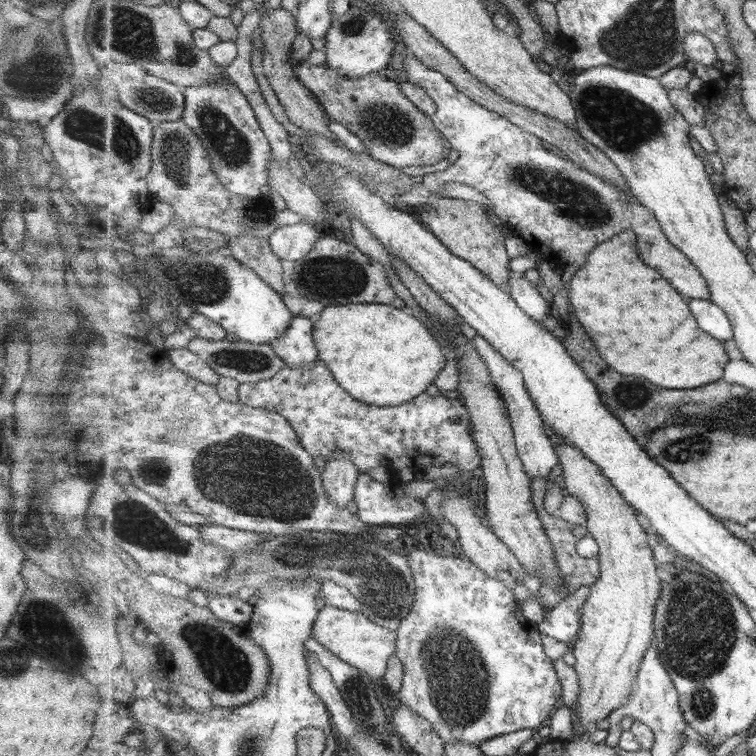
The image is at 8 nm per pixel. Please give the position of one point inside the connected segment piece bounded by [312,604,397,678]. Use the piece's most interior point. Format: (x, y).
(354, 638)

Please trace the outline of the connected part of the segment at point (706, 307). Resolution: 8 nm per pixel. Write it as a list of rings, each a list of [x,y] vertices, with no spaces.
[[[691,299],[689,304],[705,332],[715,335],[722,341],[734,338],[734,326],[726,310],[709,300]]]

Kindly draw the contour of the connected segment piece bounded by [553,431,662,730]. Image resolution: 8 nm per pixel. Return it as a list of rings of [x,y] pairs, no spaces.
[[[553,431],[553,435],[558,438],[555,446],[558,455],[560,456],[560,464],[563,468],[562,475],[564,476],[566,490],[569,495],[576,496],[576,498],[585,505],[586,513],[588,514],[587,530],[588,532],[592,533],[593,537],[595,537],[595,540],[599,543],[601,550],[601,554],[599,554],[598,558],[600,562],[601,575],[599,580],[597,580],[597,583],[590,588],[589,596],[587,596],[586,601],[584,602],[584,607],[581,608],[581,622],[583,624],[572,649],[572,652],[576,658],[574,667],[580,676],[581,695],[579,695],[579,699],[577,699],[577,705],[569,708],[573,712],[573,715],[577,715],[580,718],[580,723],[590,730],[593,728],[596,722],[599,722],[599,720],[605,720],[607,716],[613,712],[613,710],[617,711],[619,707],[627,705],[631,698],[633,698],[634,684],[636,682],[636,678],[638,677],[638,672],[643,667],[642,662],[644,660],[644,656],[655,642],[656,632],[654,622],[656,619],[656,604],[660,599],[659,596],[661,595],[662,583],[661,578],[659,578],[659,574],[657,574],[657,562],[655,560],[655,556],[653,556],[653,549],[651,549],[649,542],[647,542],[647,532],[645,532],[645,528],[641,526],[641,522],[637,520],[637,509],[633,508],[633,505],[629,504],[628,501],[625,500],[624,496],[621,496],[621,493],[613,486],[612,480],[605,476],[602,468],[599,468],[597,464],[595,464],[590,458],[587,458],[581,450],[579,450],[574,444],[571,444],[568,440],[566,440],[566,438],[558,436],[556,431]]]

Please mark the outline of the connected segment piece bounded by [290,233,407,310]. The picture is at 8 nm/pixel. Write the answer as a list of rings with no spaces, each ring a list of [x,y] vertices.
[[[337,233],[325,234],[316,242],[316,247],[304,259],[294,263],[294,268],[290,276],[291,291],[299,294],[301,297],[306,297],[311,300],[318,300],[325,307],[344,305],[351,303],[375,303],[388,304],[395,308],[407,309],[405,302],[395,294],[393,286],[387,281],[387,270],[381,262],[363,254],[352,241],[341,237]]]

